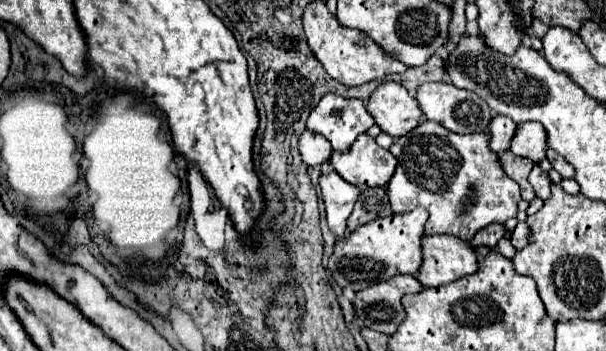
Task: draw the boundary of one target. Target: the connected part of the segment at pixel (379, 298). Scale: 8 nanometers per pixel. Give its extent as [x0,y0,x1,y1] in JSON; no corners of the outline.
[353,275,423,335]

